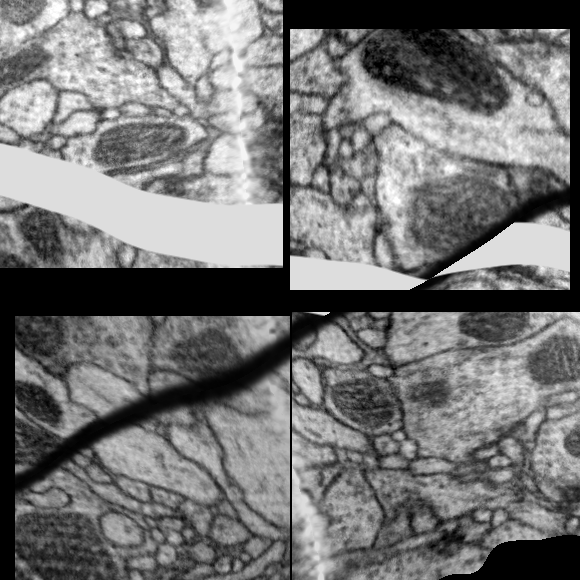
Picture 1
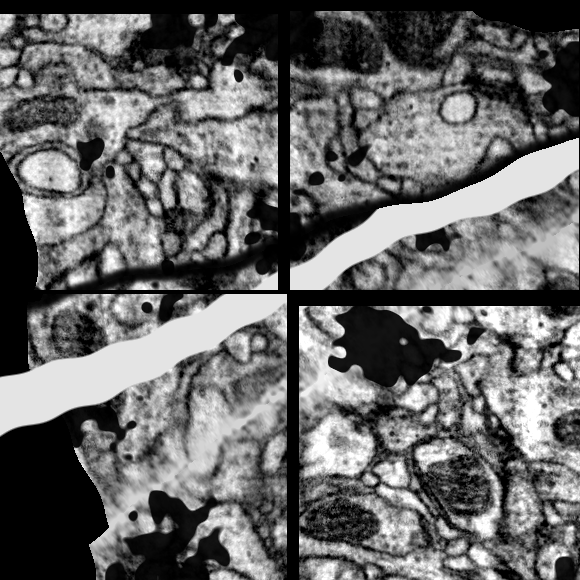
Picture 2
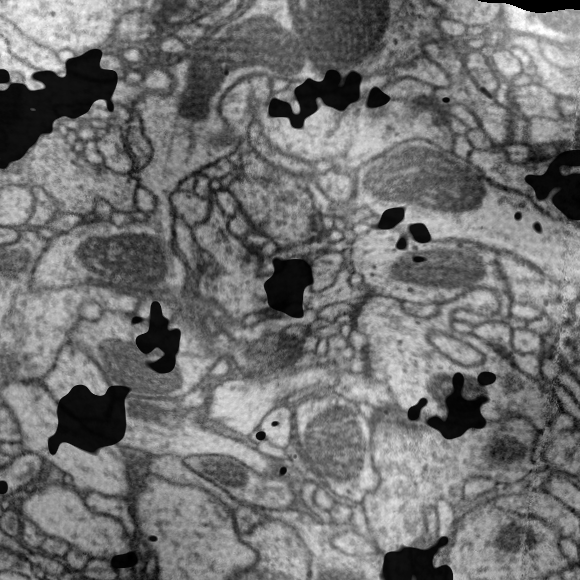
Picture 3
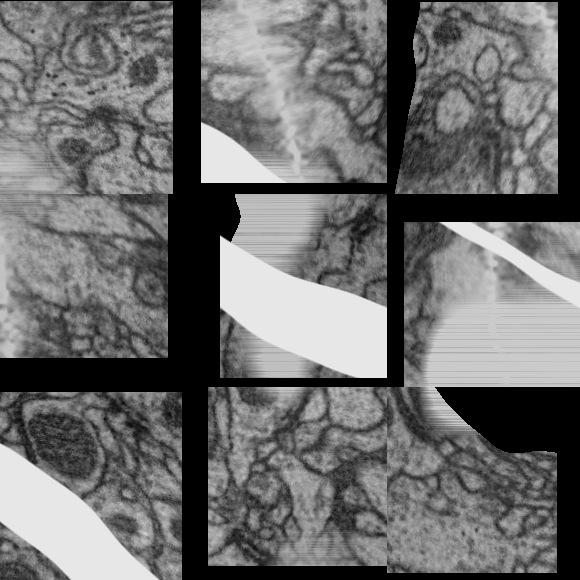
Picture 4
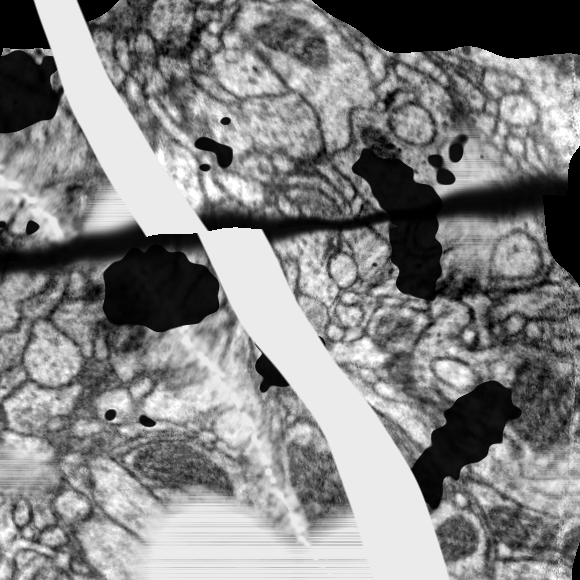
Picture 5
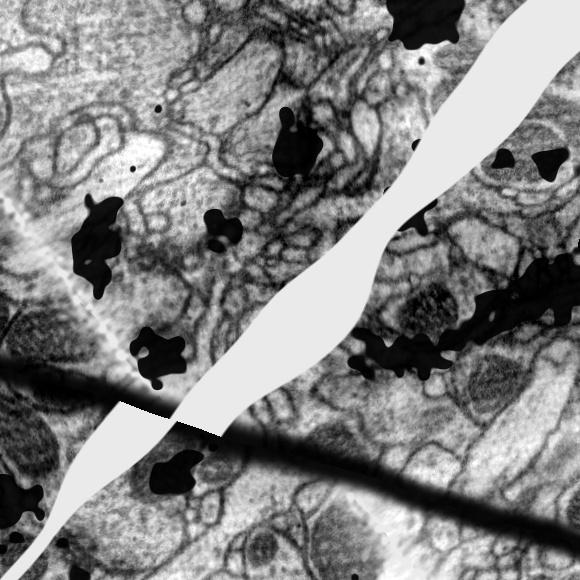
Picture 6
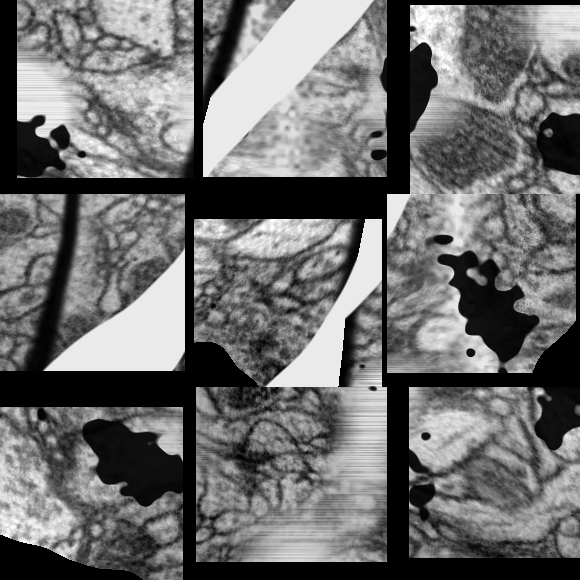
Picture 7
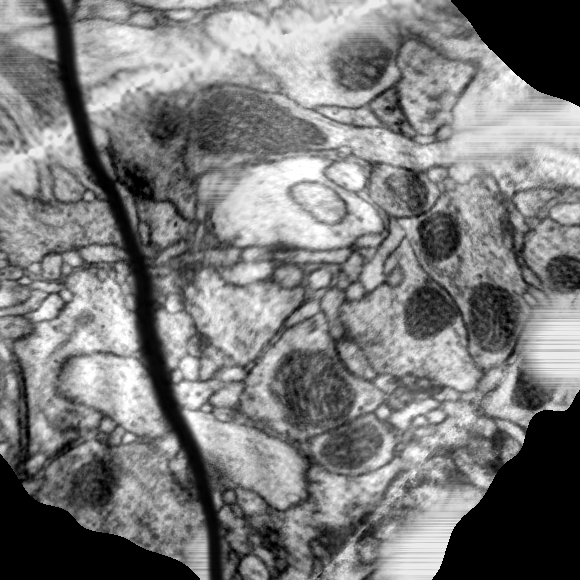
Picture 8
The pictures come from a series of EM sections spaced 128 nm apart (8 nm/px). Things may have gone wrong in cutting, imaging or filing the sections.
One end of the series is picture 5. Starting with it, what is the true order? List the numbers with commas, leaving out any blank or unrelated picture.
5, 4, 2, 3, 1, 8, 6, 7

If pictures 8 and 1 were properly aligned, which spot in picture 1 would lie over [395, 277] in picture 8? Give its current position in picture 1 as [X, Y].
[409, 333]

